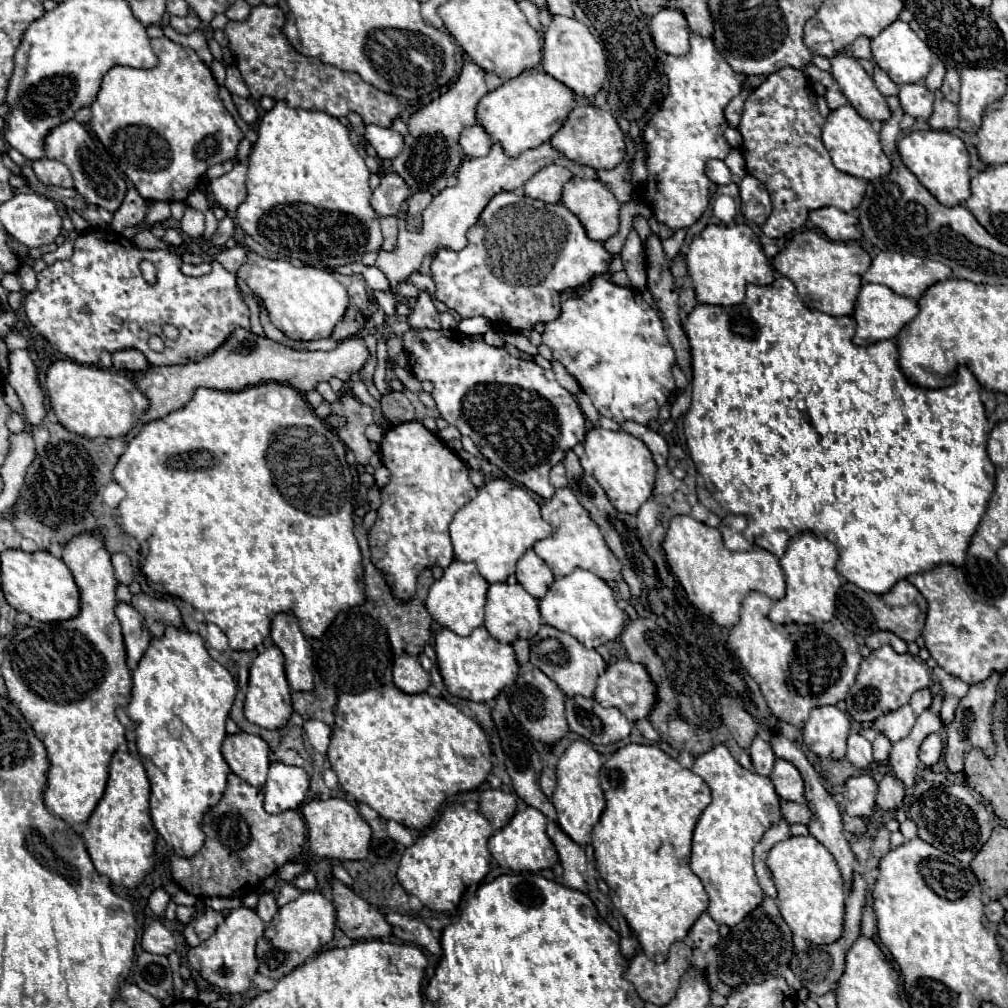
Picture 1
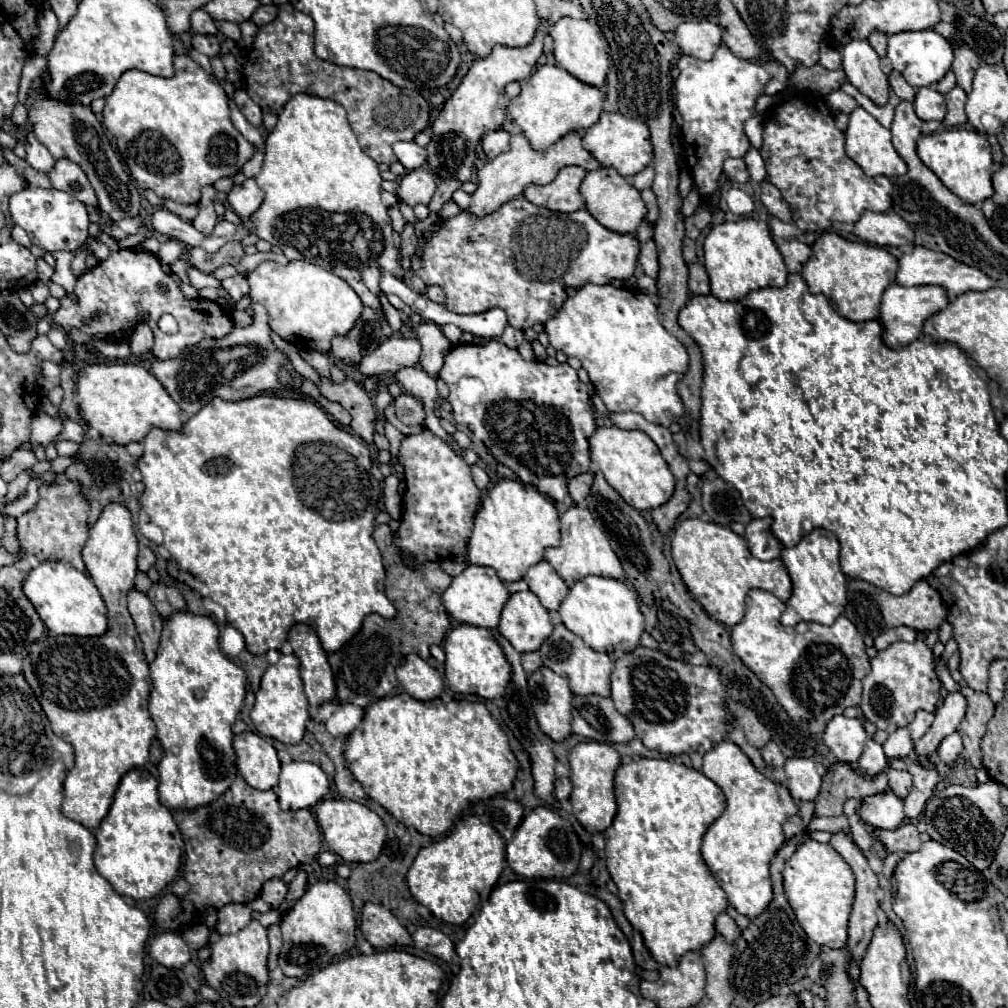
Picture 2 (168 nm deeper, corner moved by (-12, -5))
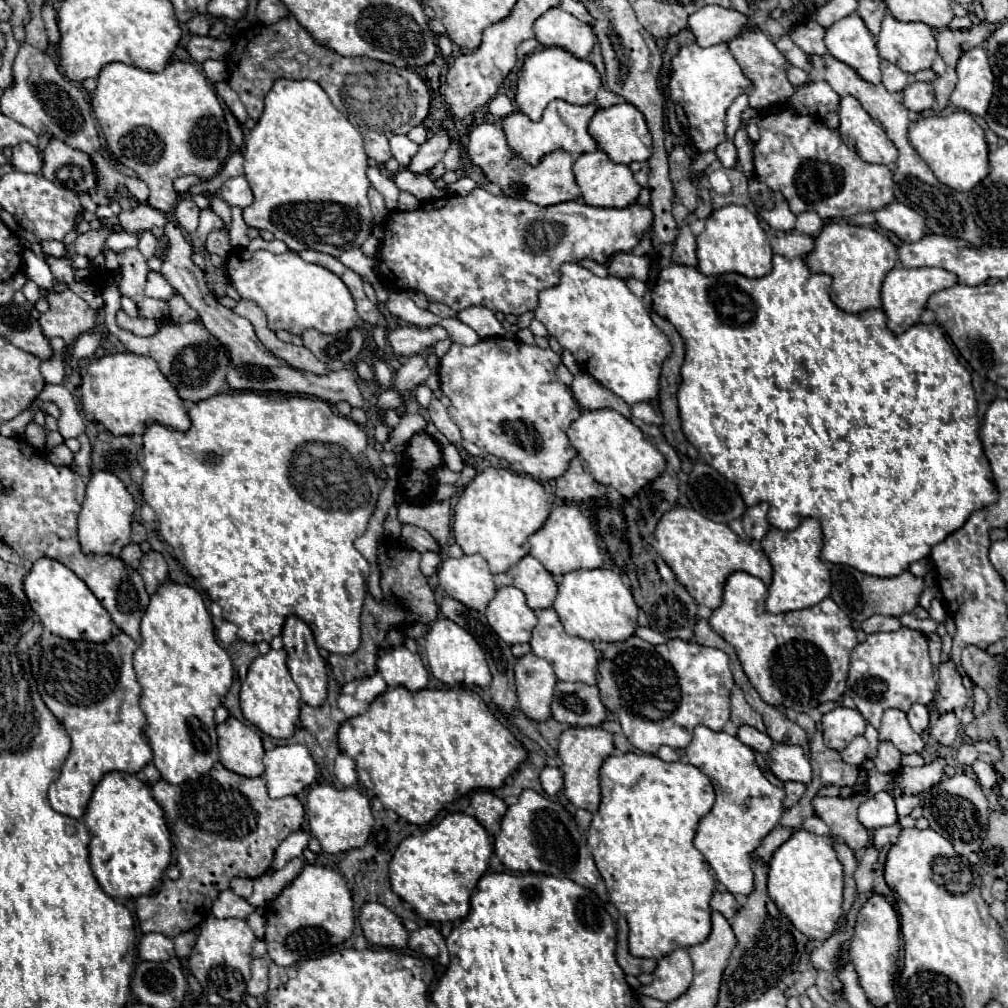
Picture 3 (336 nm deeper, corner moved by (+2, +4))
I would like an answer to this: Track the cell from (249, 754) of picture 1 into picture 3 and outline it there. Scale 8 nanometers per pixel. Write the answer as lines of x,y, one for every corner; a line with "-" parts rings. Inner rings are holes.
229,717
217,725
219,735
219,763
239,775
259,777
263,775
263,745
261,737
245,723

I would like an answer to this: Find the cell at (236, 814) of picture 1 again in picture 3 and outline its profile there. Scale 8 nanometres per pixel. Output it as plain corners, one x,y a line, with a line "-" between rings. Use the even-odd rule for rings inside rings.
215,763
207,775
183,785
171,785
165,779
159,779
151,791
171,829
171,841
177,851
181,877
177,881
163,881
161,889
153,895
139,897
135,913
143,933
163,933
169,935
169,939
195,929
209,915
211,903
217,899
217,895
229,889
229,881
233,877
261,877
269,869
279,843
303,825
303,805
297,797
287,795
281,799
271,799
267,795
263,777
243,777
221,767
221,763

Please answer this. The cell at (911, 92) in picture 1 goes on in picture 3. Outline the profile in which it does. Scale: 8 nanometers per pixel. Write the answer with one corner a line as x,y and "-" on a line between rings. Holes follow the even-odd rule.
911,83
909,87
905,87
905,107
909,111
925,111
925,109
931,109
933,101
935,101
935,95
933,95
933,87
929,83

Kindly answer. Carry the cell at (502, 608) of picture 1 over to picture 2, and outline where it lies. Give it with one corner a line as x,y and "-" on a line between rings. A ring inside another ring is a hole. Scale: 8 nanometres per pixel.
527,590
509,596
497,630
517,652
523,654
539,650
553,632
553,624
549,610
541,606
539,598
531,590

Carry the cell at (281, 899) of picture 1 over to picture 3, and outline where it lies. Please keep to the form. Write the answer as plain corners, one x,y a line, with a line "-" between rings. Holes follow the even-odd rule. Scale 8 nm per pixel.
295,831
293,835
289,835
289,839
285,839
281,845
279,845
279,849
277,849
277,853
275,853
275,859
273,859
273,863
271,863
271,869
283,869
283,865
289,861
289,859
293,859
293,857
299,857
301,853
303,853
303,849
307,847
307,843
309,843
309,835
305,833
305,831

